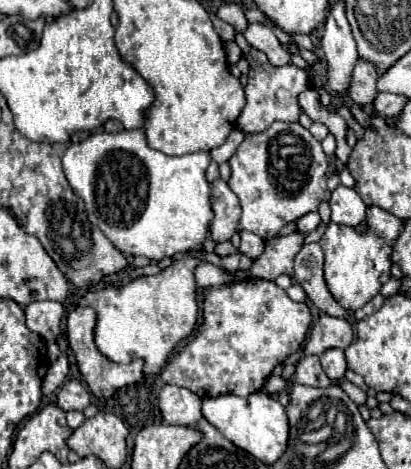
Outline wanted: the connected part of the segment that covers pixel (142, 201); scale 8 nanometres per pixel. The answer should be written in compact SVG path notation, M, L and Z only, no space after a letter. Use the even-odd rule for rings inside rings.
M123 130L117 134L99 132L87 140L71 144L63 154L63 172L71 184L71 190L83 198L87 208L87 220L95 224L115 248L125 256L145 256L149 260L173 258L203 244L209 232L213 210L211 190L205 180L205 170L211 162L209 152L193 152L185 156L167 156L147 144L145 130Z

